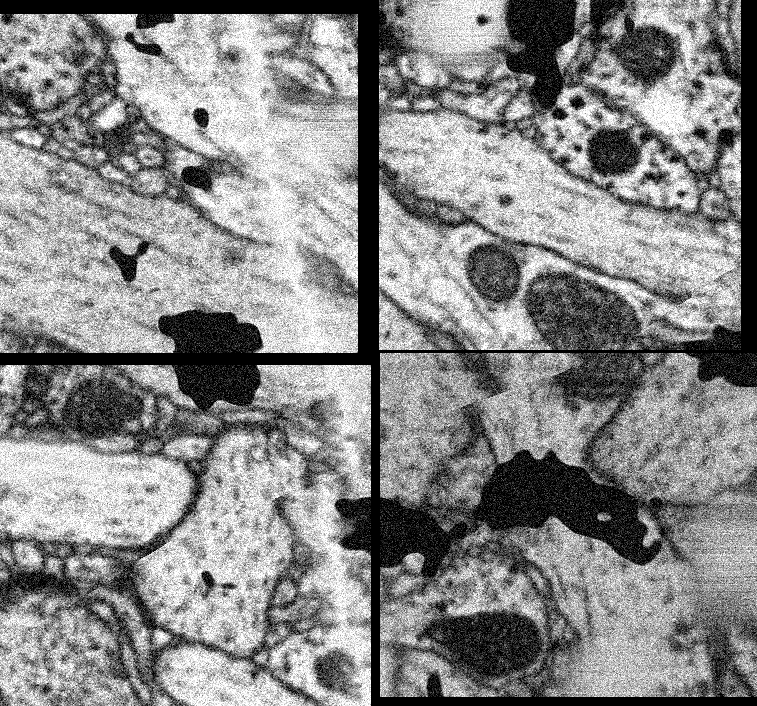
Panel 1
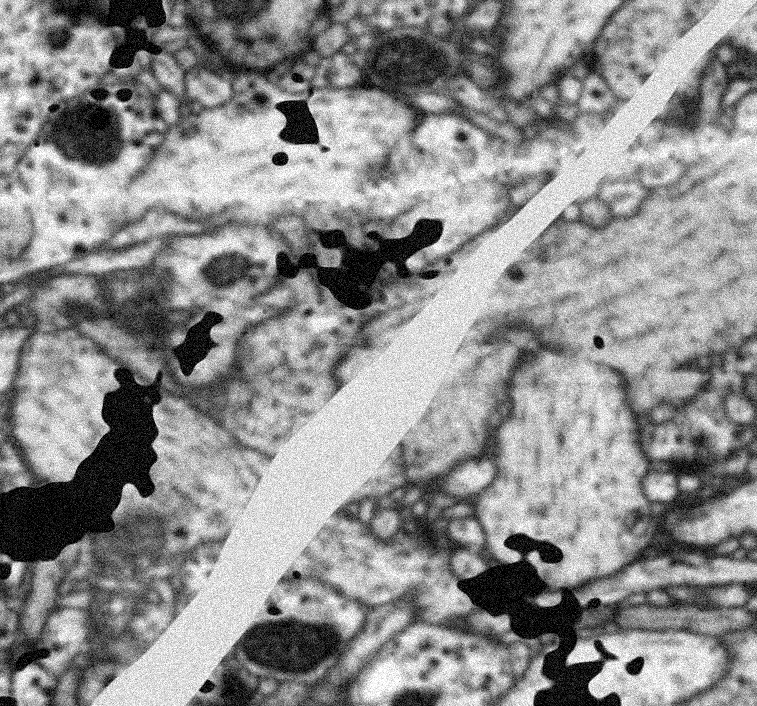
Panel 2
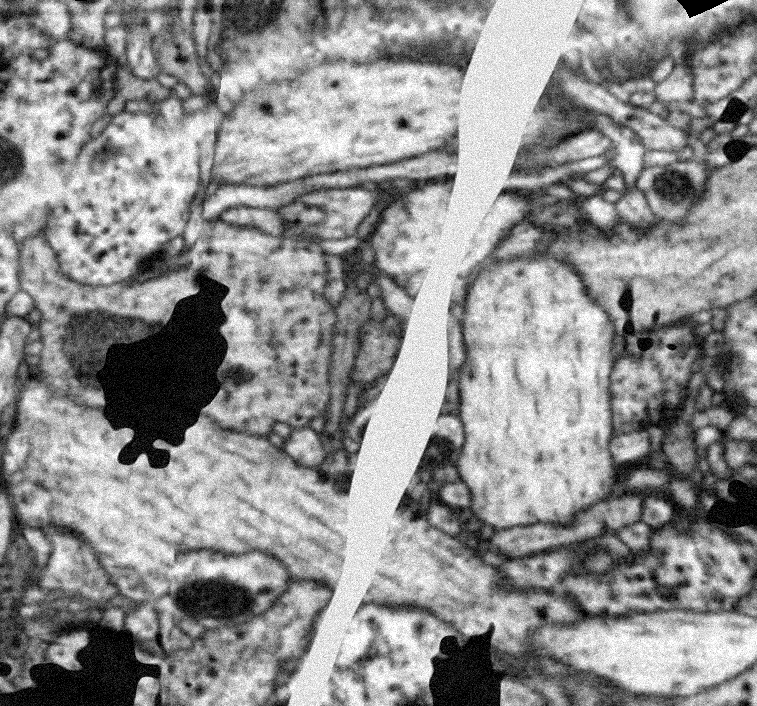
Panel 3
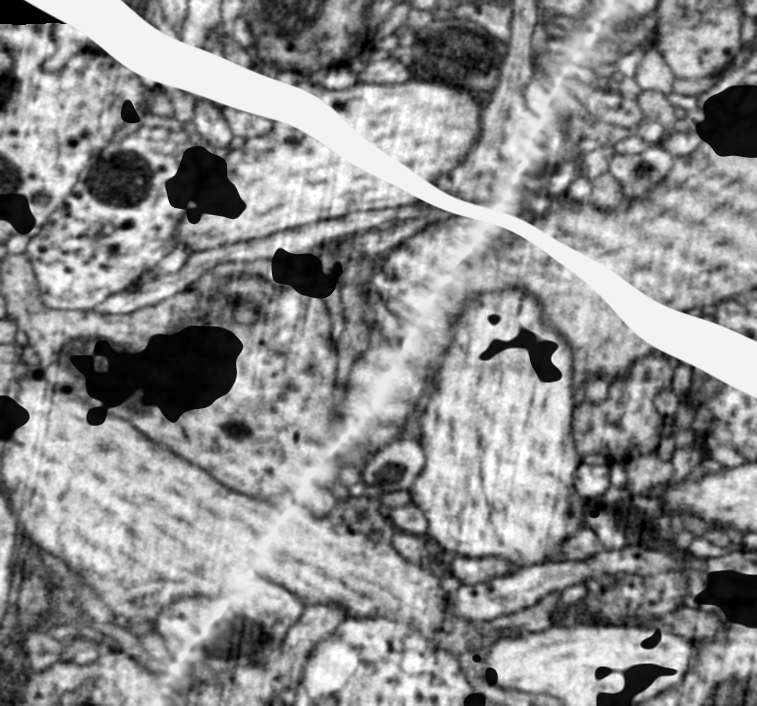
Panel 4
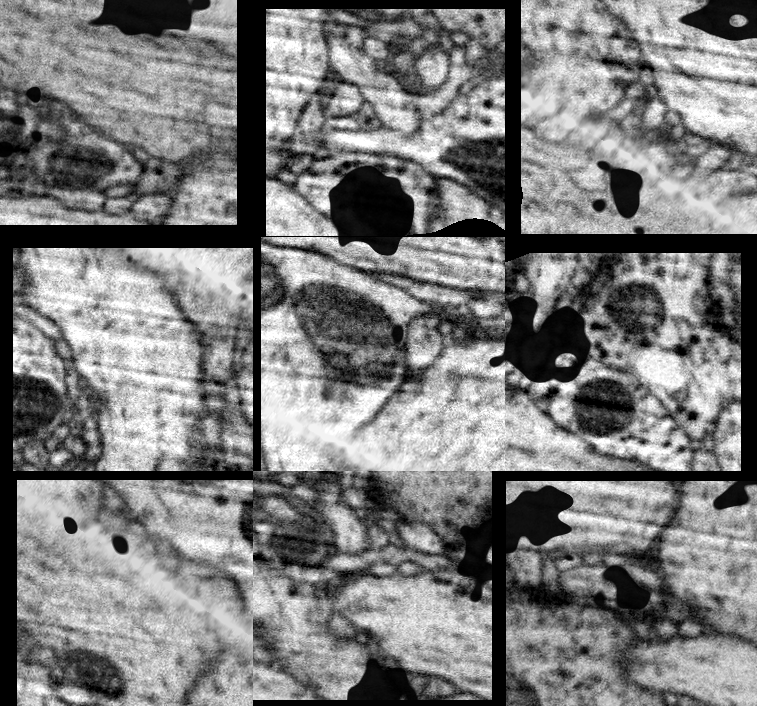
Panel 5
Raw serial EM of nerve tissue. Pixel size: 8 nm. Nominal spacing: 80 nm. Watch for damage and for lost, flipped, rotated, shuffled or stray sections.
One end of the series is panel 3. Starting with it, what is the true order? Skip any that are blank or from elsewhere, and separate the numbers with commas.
3, 4, 2, 5, 1

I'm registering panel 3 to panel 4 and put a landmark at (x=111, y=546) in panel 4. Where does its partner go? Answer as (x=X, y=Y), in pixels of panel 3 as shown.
(x=106, y=531)

